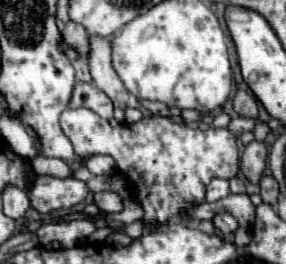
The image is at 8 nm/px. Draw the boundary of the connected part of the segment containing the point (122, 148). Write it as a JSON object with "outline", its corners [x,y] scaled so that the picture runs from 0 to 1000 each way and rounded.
{"outline":[[[276,405],[276,413],[227,413],[213,428],[213,489],[255,542],[262,580],[304,610],[318,587],[381,587],[402,602],[409,640],[437,663],[458,723],[507,723],[493,746],[486,731],[486,769],[507,792],[500,814],[500,860],[507,875],[535,875],[549,845],[584,845],[598,830],[647,830],[654,792],[717,769],[717,708],[745,670],[773,678],[808,678],[836,648],[836,564],[829,564],[829,527],[801,489],[661,489],[654,473],[612,466],[591,436],[528,436],[500,443],[479,466],[409,466],[402,481],[381,473],[381,458],[353,451],[325,420]]]}

